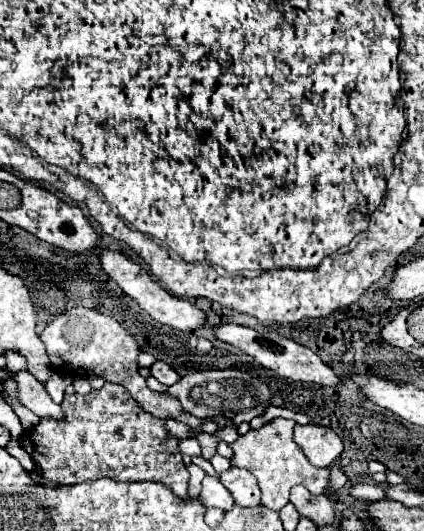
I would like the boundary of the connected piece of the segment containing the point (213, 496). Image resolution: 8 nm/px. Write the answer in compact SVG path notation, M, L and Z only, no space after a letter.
M212 476L204 478L200 498L204 500L206 506L214 506L214 508L222 508L222 510L230 510L236 506L234 498L230 498L230 492L222 486L222 482L218 478L212 478Z

